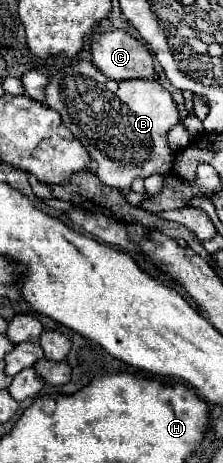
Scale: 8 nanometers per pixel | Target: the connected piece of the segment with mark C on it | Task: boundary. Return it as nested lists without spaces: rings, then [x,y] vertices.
[[[123,30],[93,34],[93,64],[111,80],[153,78],[153,56],[137,38]]]

